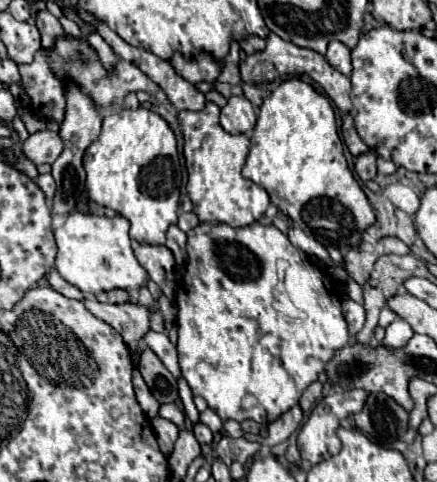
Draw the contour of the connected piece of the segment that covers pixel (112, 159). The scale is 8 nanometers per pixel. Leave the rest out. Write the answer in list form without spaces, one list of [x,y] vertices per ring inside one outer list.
[[[142,106],[136,110],[126,108],[120,114],[106,116],[102,122],[102,132],[98,140],[94,140],[92,146],[86,148],[82,162],[86,170],[88,196],[98,206],[112,208],[114,212],[128,218],[132,224],[130,228],[132,240],[140,244],[164,244],[166,242],[168,226],[178,222],[178,188],[176,188],[174,172],[178,170],[180,164],[178,164],[176,136],[164,118],[160,118],[156,112],[150,112]]]

